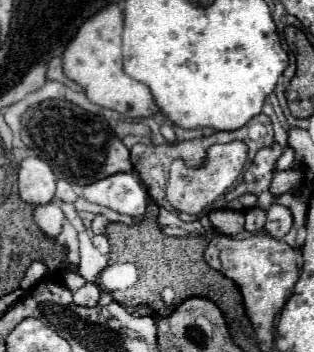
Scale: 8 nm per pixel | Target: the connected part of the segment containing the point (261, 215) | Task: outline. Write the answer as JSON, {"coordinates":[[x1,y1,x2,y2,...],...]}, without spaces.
{"coordinates":[[251,208,245,212,245,230,255,234,259,230,263,230,265,226,265,210,261,208]]}

